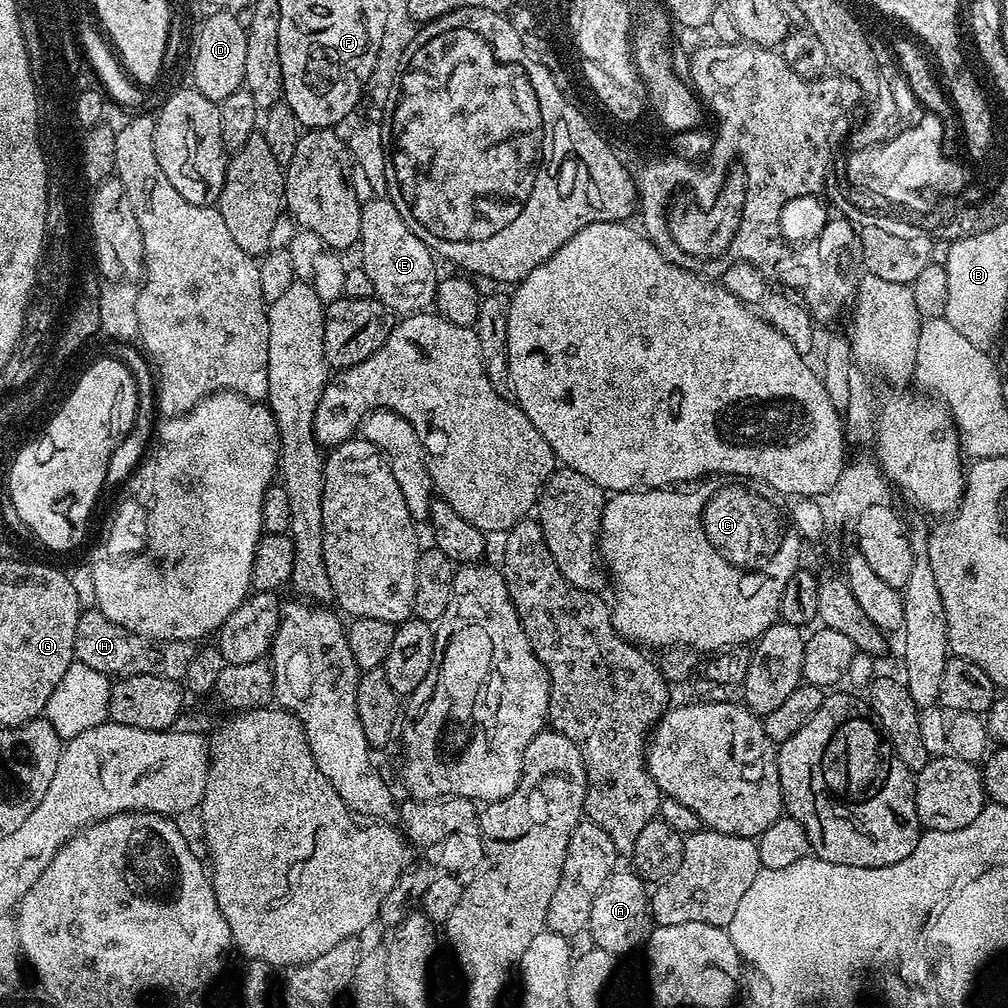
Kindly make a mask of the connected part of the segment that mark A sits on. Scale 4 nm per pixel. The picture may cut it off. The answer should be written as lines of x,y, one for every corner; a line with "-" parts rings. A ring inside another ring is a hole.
613,871
594,898
586,931
595,947
625,954
631,948
639,949
650,932
650,896
647,891
644,893
646,884
635,871
620,871

